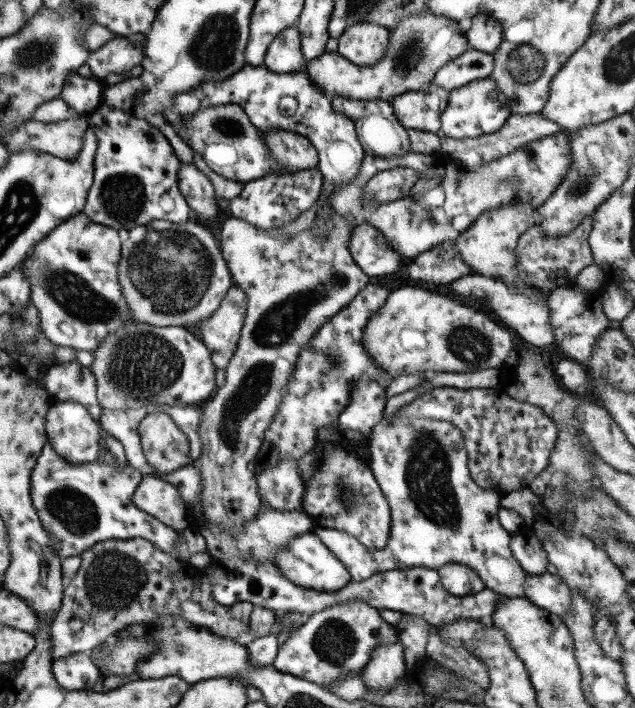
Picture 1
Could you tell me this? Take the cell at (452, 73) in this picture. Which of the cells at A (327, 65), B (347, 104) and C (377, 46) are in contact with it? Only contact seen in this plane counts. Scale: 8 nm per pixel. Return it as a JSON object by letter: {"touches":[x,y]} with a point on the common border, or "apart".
{"A":{"touches":[444,63]},"B":"apart","C":"apart"}

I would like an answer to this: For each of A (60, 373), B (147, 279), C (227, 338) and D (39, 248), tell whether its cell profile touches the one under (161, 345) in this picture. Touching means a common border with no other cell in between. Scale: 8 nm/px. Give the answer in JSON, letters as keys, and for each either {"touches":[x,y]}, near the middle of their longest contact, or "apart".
{"A":{"touches":[95,389]},"B":{"touches":[157,325]},"C":{"touches":[208,353]},"D":{"touches":[109,332]}}

